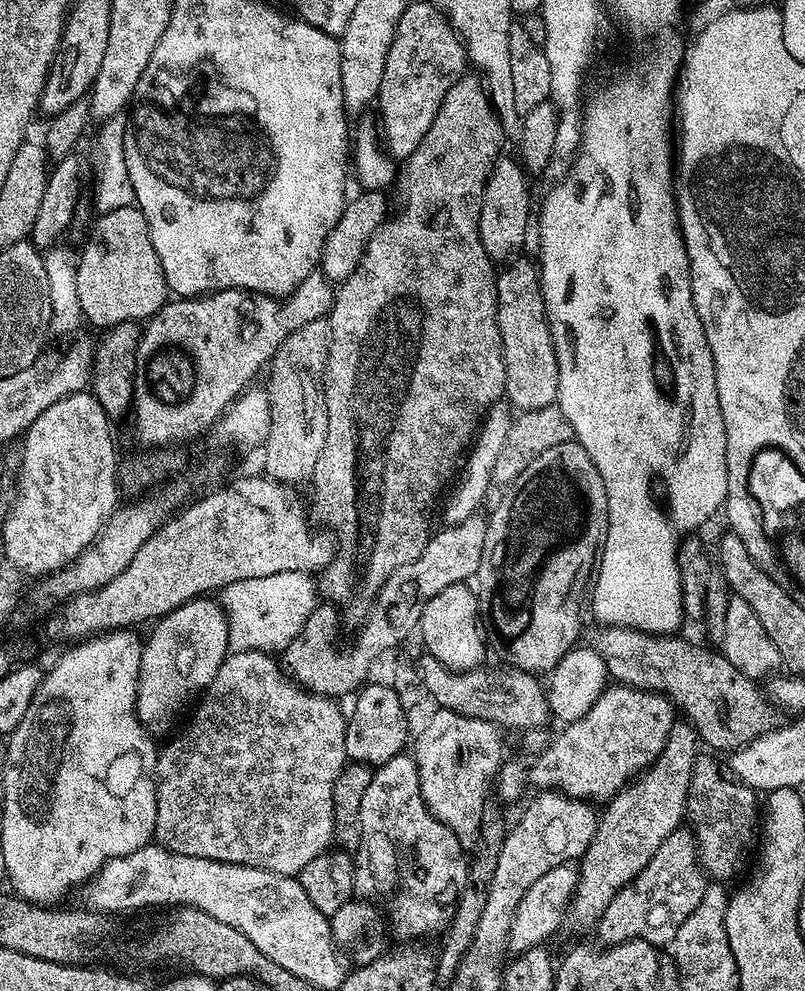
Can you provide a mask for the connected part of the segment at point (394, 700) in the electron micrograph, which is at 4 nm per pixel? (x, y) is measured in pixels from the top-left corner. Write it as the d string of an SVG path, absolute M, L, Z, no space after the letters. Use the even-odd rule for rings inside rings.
M368 682L355 693L356 705L352 708L352 716L347 717L344 725L344 755L349 761L369 766L379 766L390 762L390 758L401 755L405 751L404 743L409 743L409 713L398 702L398 694L391 683L372 684Z

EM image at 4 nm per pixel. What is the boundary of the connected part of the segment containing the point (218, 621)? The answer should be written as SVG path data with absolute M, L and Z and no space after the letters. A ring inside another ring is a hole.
M197 598L186 602L180 608L175 608L170 614L161 616L151 625L152 633L148 640L143 641L144 653L140 663L140 677L138 678L138 694L136 695L136 717L142 721L149 733L168 732L176 715L187 706L188 700L195 701L204 689L218 674L218 666L222 666L228 647L228 618L219 603L212 598Z

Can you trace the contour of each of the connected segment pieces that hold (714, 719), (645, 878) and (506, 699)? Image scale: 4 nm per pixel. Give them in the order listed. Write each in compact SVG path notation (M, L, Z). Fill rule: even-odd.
M604 626L599 629L594 647L602 662L608 667L608 675L613 681L629 688L641 688L644 692L659 692L668 697L681 713L684 712L696 735L712 748L721 748L725 754L737 748L744 747L751 740L772 731L777 727L778 709L768 699L765 689L749 676L744 676L742 670L734 670L723 654L711 656L704 648L691 644L688 640L679 640L679 635L653 636L647 632L639 632L637 628L617 628Z
M684 826L676 828L674 834L654 850L654 858L646 862L642 874L614 894L610 906L606 906L606 914L602 914L598 933L608 946L627 940L645 940L657 946L671 945L678 934L678 926L694 914L708 885L706 873L696 855L693 833Z
M427 654L421 655L421 660L418 660L418 673L420 675L420 683L423 684L425 693L430 697L430 700L433 700L433 705L445 708L446 710L450 710L451 712L457 712L458 714L462 714L466 718L482 718L486 722L490 722L491 724L499 726L501 729L507 730L507 728L516 728L515 730L519 730L520 732L525 732L526 730L530 730L531 728L543 728L550 720L550 713L548 711L548 698L546 695L546 688L543 683L539 684L537 677L530 672L523 672L522 670L518 670L517 668L513 668L511 666L503 666L504 668L492 668L487 672L487 667L481 666L478 668L470 668L467 672L453 672L452 669L447 668L442 662L438 662L433 658L433 656L429 656Z

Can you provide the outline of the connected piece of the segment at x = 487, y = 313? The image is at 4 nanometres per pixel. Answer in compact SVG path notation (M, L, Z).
M476 74L461 76L459 82L450 86L446 98L442 98L442 106L438 106L438 114L434 114L434 126L426 130L426 138L418 142L418 150L414 150L414 154L410 154L399 169L398 188L400 184L400 196L404 199L404 209L397 216L395 213L385 220L384 225L370 238L354 274L350 274L350 278L343 280L335 289L336 300L332 303L332 310L326 317L332 339L328 361L324 363L324 405L328 429L326 446L322 446L322 454L318 454L318 466L314 466L310 487L316 491L316 508L320 511L321 518L329 524L327 527L334 537L336 554L319 573L318 592L327 603L340 610L345 608L356 616L363 617L369 611L370 605L380 593L380 587L386 582L386 578L390 578L390 574L394 574L394 570L398 570L398 566L406 566L406 562L414 562L420 557L422 550L426 550L428 537L434 528L432 507L435 506L436 499L438 504L441 497L445 495L446 489L453 483L454 473L462 457L469 451L476 433L480 431L484 417L495 404L501 403L505 395L506 366L496 317L498 272L494 267L494 261L486 254L486 246L482 246L482 238L478 230L482 194L486 190L486 182L494 162L502 155L503 148L500 147L503 146L504 139L506 139L504 127L492 108L483 79Z

